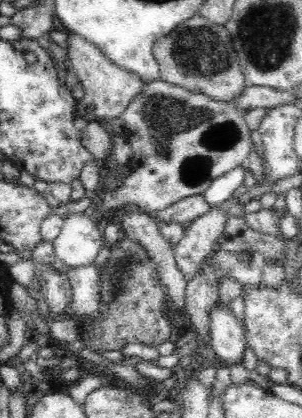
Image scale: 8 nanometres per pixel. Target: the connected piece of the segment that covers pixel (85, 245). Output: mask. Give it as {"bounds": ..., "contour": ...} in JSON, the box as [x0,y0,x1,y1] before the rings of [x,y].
{"bounds":[52,215,108,267],"contour":[[[67,215],[62,219],[61,231],[52,241],[54,254],[65,267],[89,266],[94,263],[101,247],[108,244],[104,232],[87,215]]]}

